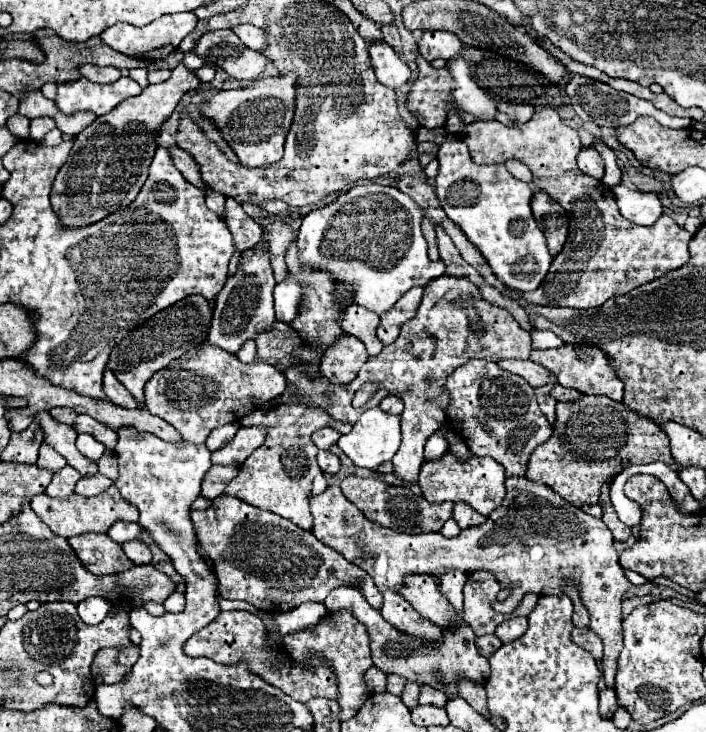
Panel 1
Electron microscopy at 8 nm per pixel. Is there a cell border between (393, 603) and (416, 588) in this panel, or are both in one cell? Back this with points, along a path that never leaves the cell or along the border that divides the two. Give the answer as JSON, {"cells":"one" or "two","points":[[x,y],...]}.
{"cells":"two","points":[[399,592],[427,622],[436,624],[444,633]]}

